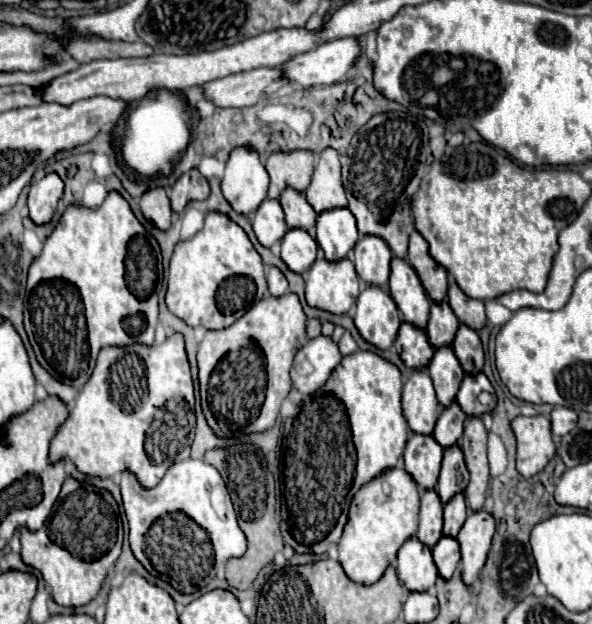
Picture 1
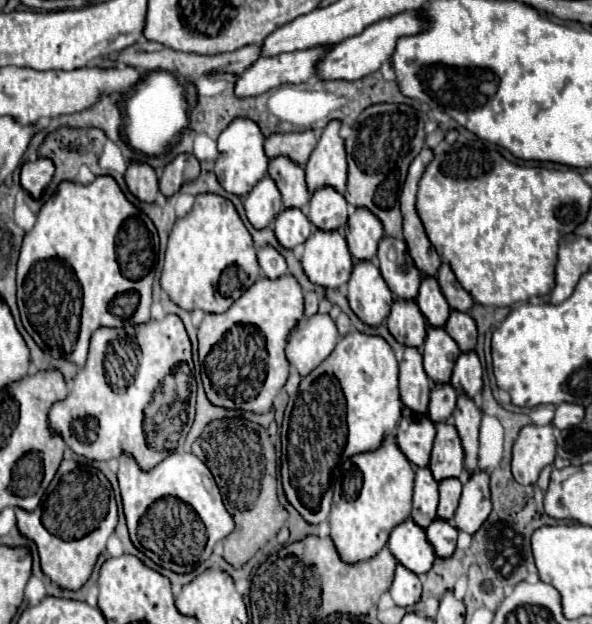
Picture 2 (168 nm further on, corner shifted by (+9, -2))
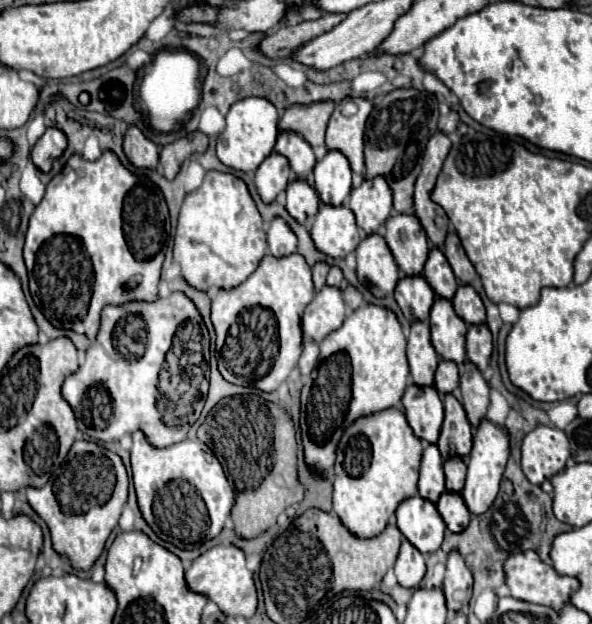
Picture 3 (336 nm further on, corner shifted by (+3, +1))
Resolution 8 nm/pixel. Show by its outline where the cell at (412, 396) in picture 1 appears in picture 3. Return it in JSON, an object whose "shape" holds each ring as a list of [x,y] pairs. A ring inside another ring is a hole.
{"shape":[[[413,322],[411,324],[411,334],[407,340],[407,360],[409,360],[413,384],[421,386],[421,388],[431,386],[437,364],[439,364],[439,356],[431,346],[427,322]]]}

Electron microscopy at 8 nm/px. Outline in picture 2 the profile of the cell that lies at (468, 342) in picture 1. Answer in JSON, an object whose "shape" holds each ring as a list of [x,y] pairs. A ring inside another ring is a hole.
{"shape":[[[451,311],[447,323],[445,323],[445,331],[457,341],[461,351],[471,351],[475,349],[475,341],[477,341],[477,325],[475,319],[465,313],[465,311]]]}

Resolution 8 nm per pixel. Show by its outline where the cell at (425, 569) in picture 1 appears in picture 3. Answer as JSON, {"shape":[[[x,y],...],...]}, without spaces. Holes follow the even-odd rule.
{"shape":[[[411,496],[397,508],[397,528],[421,554],[431,554],[441,546],[445,522],[437,516],[435,504]]]}

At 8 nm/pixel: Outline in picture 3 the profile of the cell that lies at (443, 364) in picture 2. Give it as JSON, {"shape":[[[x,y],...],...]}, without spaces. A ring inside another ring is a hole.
{"shape":[[[435,300],[429,314],[429,324],[431,324],[431,344],[439,358],[463,364],[465,334],[469,326],[453,312],[453,304],[449,300]]]}

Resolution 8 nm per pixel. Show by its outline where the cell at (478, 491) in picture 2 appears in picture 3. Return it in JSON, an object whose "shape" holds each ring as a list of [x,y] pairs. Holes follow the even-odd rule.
{"shape":[[[481,420],[481,424],[475,428],[475,434],[473,434],[473,450],[471,450],[469,460],[467,460],[467,482],[465,482],[465,488],[461,490],[461,496],[463,496],[471,514],[479,516],[479,514],[487,512],[489,506],[495,502],[507,458],[509,458],[507,430],[497,428],[489,420]]]}

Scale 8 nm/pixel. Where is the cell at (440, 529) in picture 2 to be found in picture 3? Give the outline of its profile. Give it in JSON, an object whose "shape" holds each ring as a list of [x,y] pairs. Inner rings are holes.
{"shape":[[[443,492],[441,500],[437,502],[437,510],[443,518],[443,522],[447,524],[449,532],[463,532],[471,520],[469,510],[465,508],[465,502],[461,500],[461,494],[453,494],[453,492]]]}

